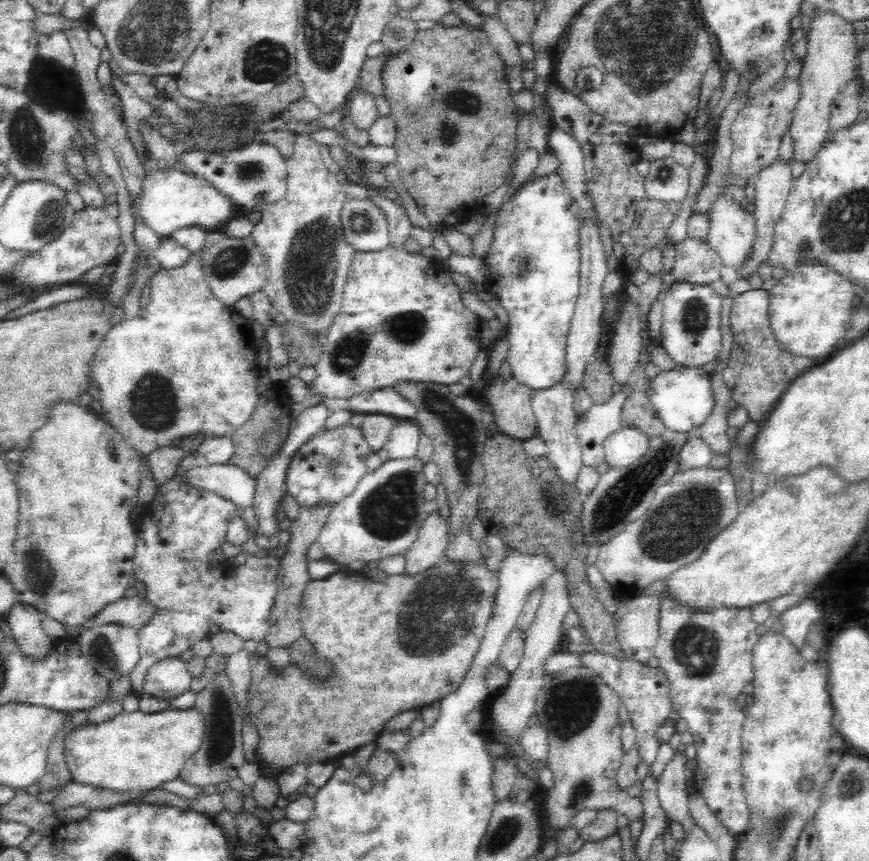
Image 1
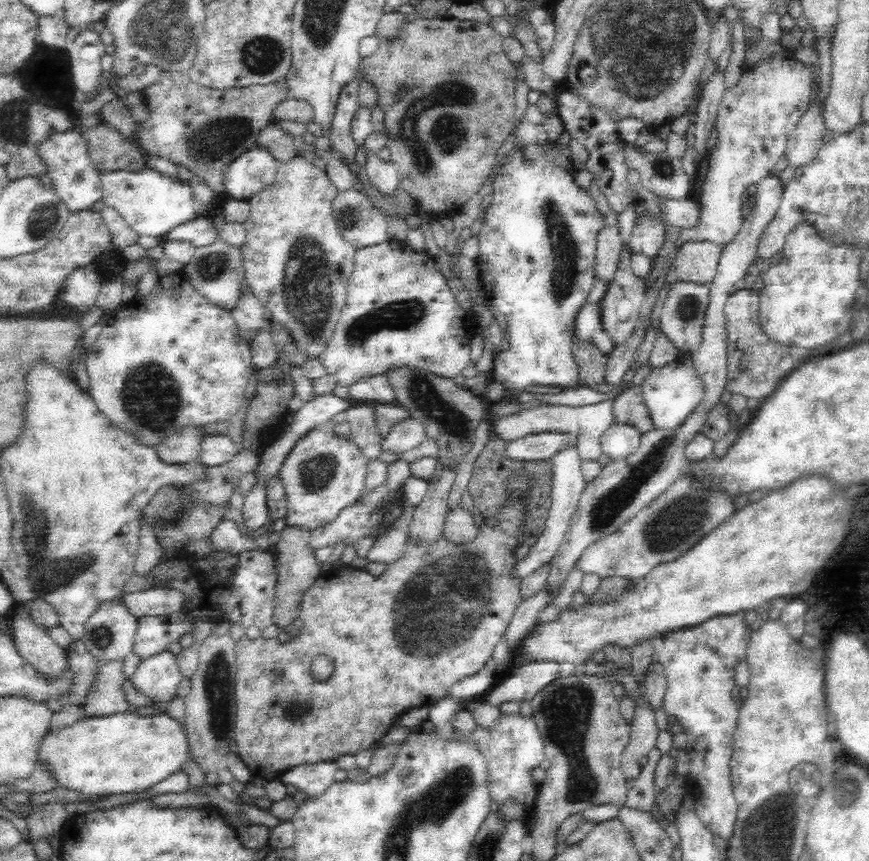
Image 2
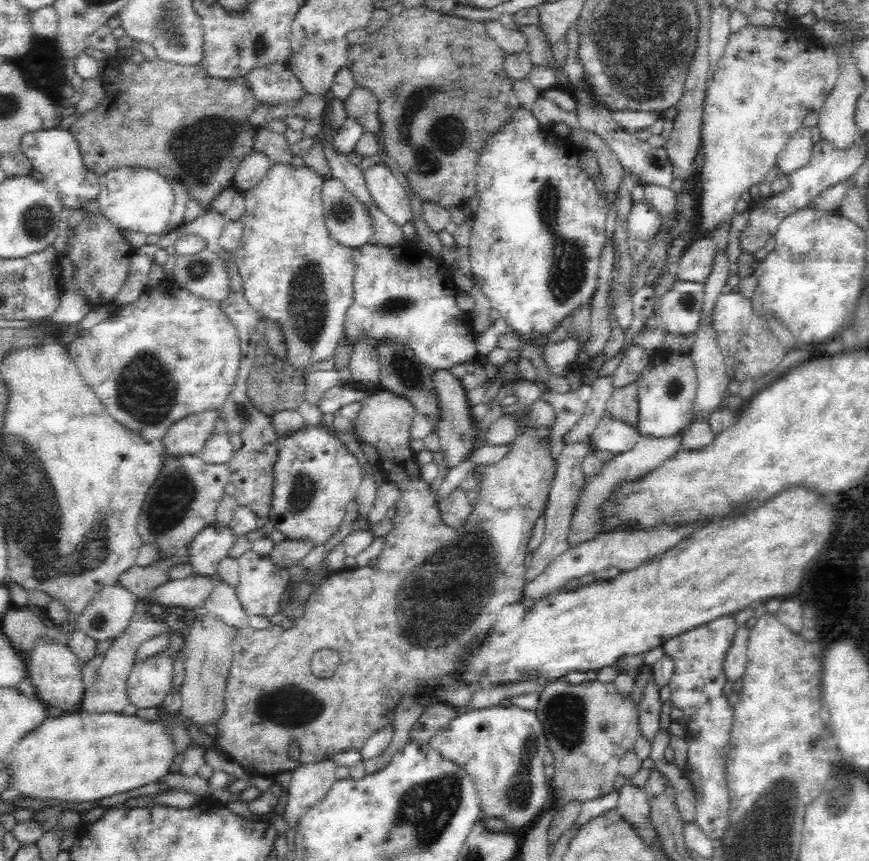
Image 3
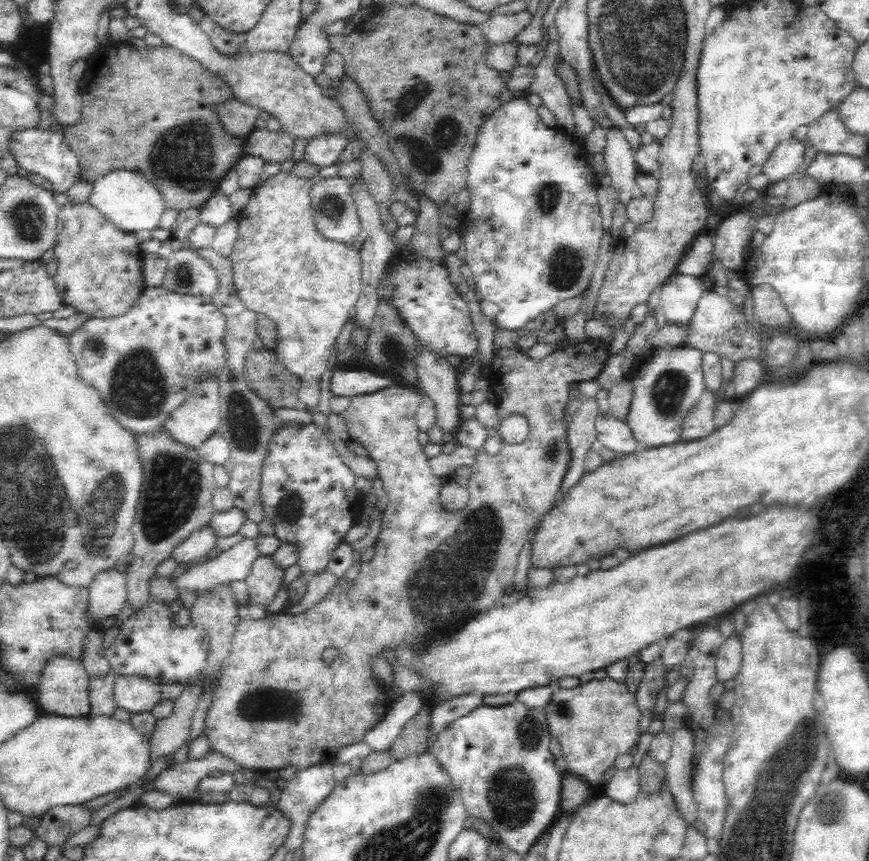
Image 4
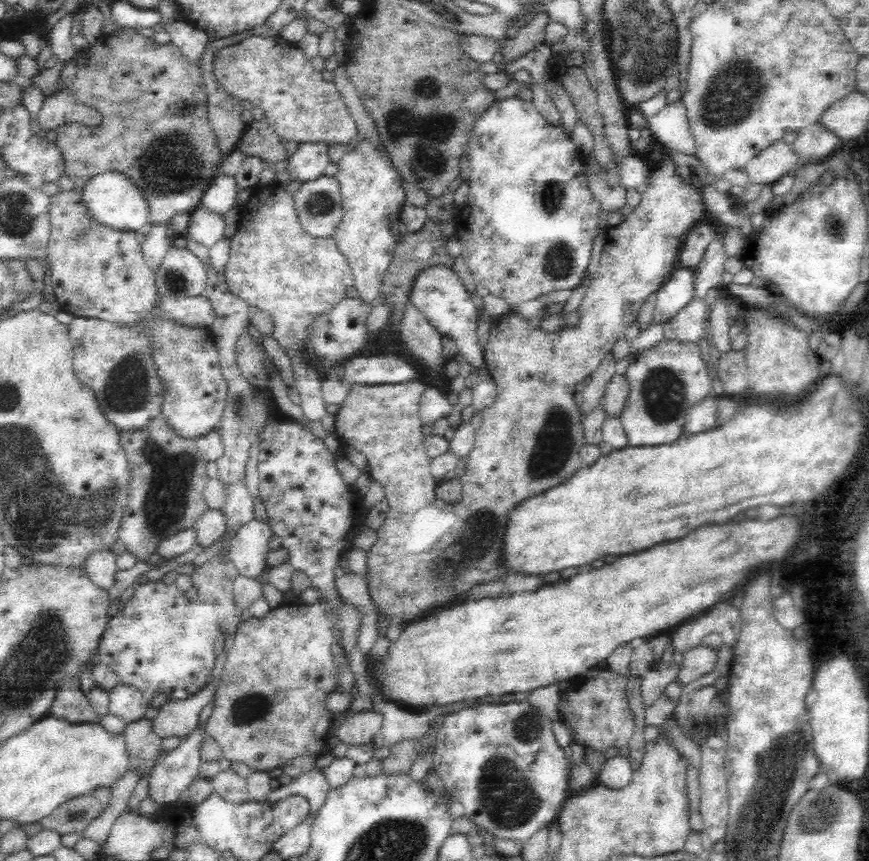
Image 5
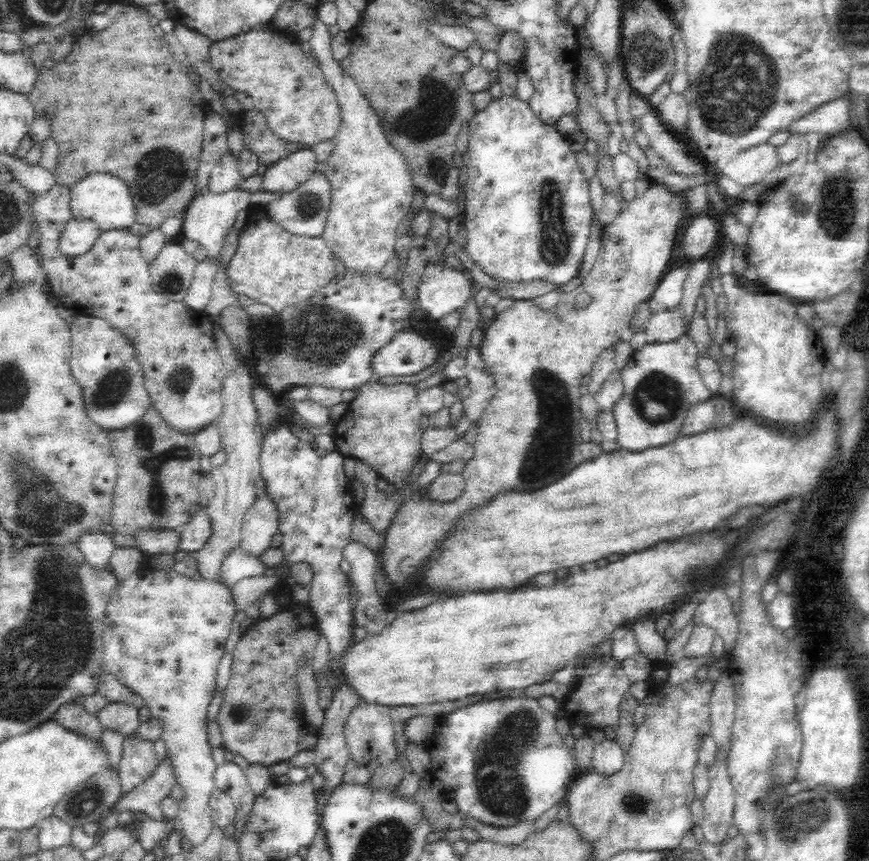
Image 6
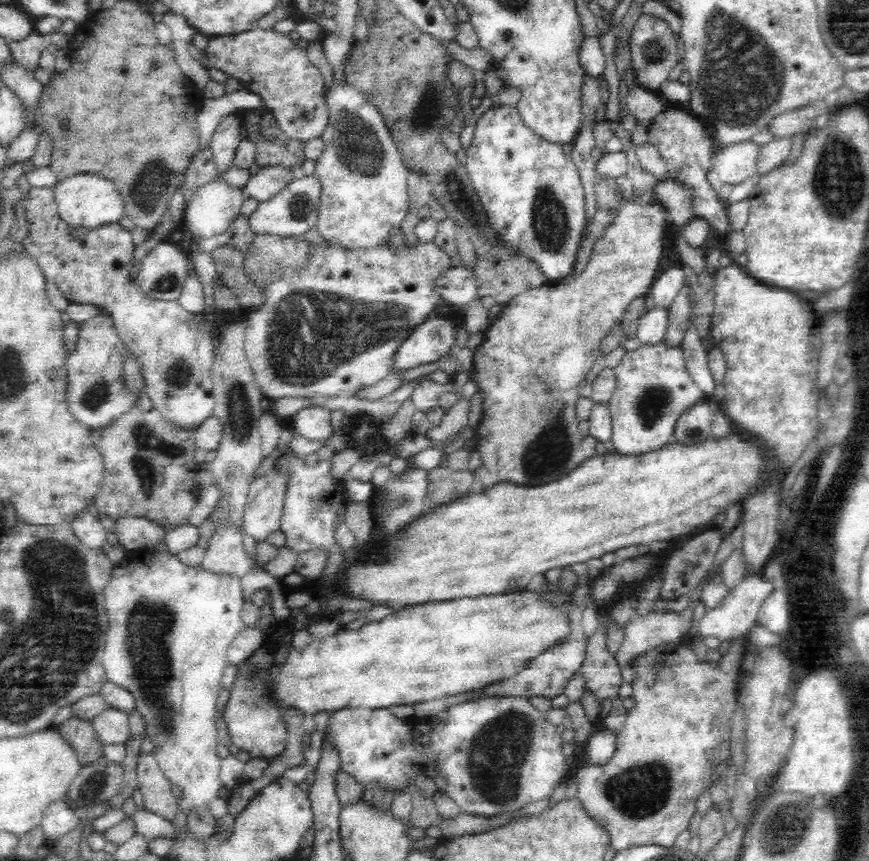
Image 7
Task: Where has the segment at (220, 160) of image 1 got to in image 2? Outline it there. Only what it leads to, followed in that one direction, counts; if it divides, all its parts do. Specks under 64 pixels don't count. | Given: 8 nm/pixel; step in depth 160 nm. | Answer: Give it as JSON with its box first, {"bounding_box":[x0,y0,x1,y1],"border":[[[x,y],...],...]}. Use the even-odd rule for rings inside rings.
{"bounding_box":[225,148,278,200],"border":[[[254,148],[240,155],[225,174],[226,193],[232,199],[247,200],[274,180],[278,162],[266,150]]]}

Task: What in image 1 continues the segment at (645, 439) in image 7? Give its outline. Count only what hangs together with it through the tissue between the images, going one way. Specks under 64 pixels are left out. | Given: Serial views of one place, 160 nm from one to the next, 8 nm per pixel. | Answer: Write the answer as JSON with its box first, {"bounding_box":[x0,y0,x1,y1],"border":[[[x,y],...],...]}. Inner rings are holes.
{"bounding_box":[645,363,713,432],"border":[[[676,363],[674,368],[661,371],[655,378],[647,381],[645,391],[664,428],[676,432],[695,429],[702,420],[706,420],[713,404],[711,376],[704,366]]]}

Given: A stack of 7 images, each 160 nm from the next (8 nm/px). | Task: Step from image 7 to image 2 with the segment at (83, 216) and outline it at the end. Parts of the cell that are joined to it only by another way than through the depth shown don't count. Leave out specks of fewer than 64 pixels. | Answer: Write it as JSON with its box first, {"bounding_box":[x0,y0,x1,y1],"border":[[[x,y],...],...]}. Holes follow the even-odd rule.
{"bounding_box":[101,167,196,237],"border":[[[146,167],[132,172],[126,169],[101,172],[103,198],[106,207],[113,208],[141,236],[162,237],[178,224],[196,216],[191,192],[193,188],[170,179],[157,169]]]}

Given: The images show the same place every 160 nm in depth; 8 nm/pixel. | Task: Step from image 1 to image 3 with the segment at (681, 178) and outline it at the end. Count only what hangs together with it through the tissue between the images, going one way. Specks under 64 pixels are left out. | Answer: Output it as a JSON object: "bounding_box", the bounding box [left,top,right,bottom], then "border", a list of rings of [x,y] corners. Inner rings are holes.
{"bounding_box":[562,19,672,187],"border":[[[578,19],[570,22],[570,26],[566,28],[562,38],[562,45],[564,45],[564,59],[562,62],[571,83],[570,93],[578,104],[576,112],[580,127],[598,134],[610,146],[610,149],[616,153],[621,164],[627,166],[627,169],[633,172],[640,184],[661,184],[670,187],[670,184],[672,184],[672,167],[668,163],[666,150],[663,147],[653,148],[647,141],[641,142],[635,134],[628,133],[615,119],[616,114],[598,99],[594,87],[588,83],[586,67],[584,67],[579,55]]]}

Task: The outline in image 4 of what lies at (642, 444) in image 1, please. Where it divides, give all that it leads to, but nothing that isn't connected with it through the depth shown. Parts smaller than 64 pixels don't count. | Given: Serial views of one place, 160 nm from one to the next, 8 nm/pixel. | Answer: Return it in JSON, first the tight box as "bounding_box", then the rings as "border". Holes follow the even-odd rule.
{"bounding_box":[595,414,641,455],"border":[[[610,414],[598,417],[595,429],[598,446],[607,447],[616,454],[624,455],[641,447],[632,436],[632,429],[625,421],[614,418]]]}

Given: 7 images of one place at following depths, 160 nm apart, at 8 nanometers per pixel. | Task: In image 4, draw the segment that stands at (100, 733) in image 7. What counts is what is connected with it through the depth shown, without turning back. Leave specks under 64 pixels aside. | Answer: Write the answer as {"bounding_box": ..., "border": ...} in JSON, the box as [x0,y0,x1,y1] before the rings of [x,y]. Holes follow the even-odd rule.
{"bounding_box":[113,675,161,715],"border":[[[116,675],[113,681],[114,703],[131,715],[147,713],[160,701],[161,686],[138,676]]]}

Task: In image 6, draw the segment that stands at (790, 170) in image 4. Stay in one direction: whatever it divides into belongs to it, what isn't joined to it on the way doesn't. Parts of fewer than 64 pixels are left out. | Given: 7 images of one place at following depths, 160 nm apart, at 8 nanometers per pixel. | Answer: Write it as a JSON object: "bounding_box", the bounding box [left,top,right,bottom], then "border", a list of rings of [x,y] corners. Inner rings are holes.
{"bounding_box":[718,143,778,187],"border":[[[761,143],[728,156],[718,167],[720,176],[728,176],[744,187],[760,183],[778,164],[774,146]]]}

